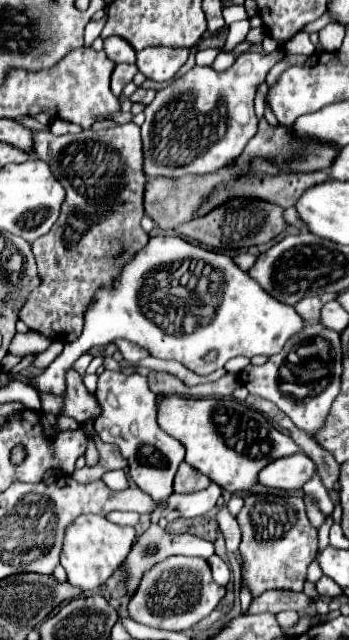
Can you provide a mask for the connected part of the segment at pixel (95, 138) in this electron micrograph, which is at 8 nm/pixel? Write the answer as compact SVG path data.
M133 122L107 130L83 130L79 134L65 136L55 136L47 130L41 130L35 134L35 154L49 164L55 178L59 178L63 184L67 196L57 220L59 226L51 228L51 232L31 244L43 282L29 294L19 318L31 330L41 332L53 342L75 342L81 336L83 316L97 290L111 286L119 278L123 266L131 262L135 254L149 242L149 234L141 228L141 218L145 214L143 194L147 184L147 174L143 172L143 142L139 126Z

